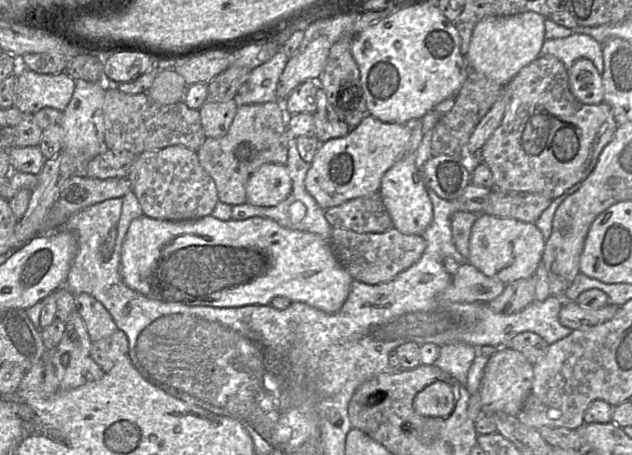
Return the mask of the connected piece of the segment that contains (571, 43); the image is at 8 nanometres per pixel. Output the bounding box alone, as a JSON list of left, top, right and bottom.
[540,33,604,76]

